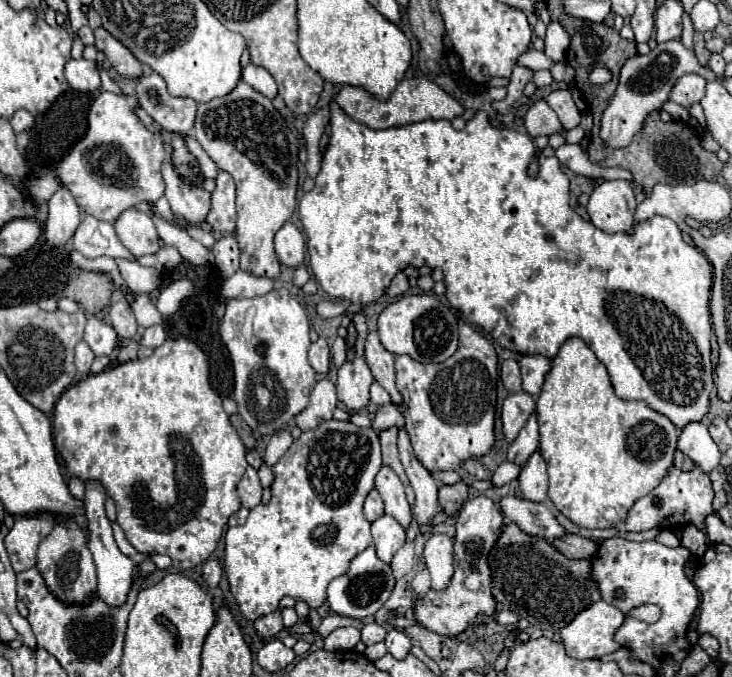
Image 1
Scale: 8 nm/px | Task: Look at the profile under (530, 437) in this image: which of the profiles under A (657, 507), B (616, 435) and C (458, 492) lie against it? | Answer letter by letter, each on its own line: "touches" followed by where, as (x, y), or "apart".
A: apart
B: touches (538, 430)
C: apart

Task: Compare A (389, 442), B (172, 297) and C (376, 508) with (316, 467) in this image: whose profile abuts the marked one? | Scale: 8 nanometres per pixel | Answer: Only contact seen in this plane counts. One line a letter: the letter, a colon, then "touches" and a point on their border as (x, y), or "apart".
A: touches (380, 447)
B: apart
C: touches (363, 506)

